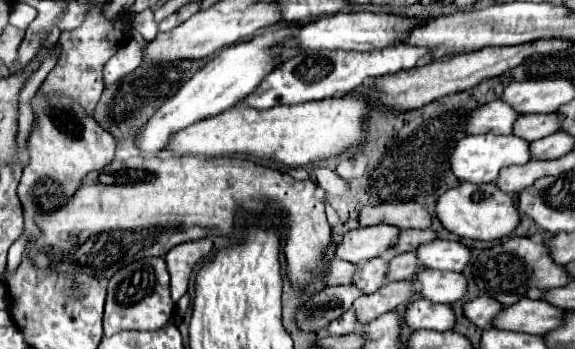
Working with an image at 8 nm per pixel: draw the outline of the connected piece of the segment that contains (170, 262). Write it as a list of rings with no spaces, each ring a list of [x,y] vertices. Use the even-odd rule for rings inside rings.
[[[197,240],[197,242],[189,242],[189,244],[179,244],[175,248],[171,248],[171,252],[167,252],[165,262],[167,262],[167,270],[171,274],[171,298],[173,302],[177,302],[189,286],[189,278],[193,274],[195,264],[213,250],[213,242],[207,240]]]

